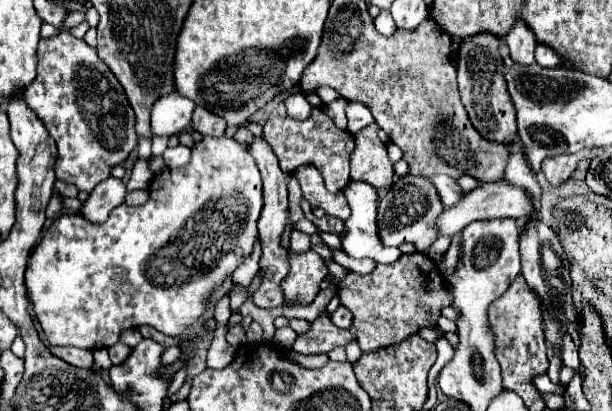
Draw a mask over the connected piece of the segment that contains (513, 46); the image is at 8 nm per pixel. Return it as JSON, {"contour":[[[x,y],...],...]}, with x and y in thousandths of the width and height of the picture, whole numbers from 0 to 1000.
{"contour":[[[846,44],[837,73],[827,83],[827,112],[833,117],[833,136],[840,151],[856,156],[856,161],[866,161],[876,151],[873,122],[879,112],[879,97],[869,68],[863,68],[863,58],[853,44]]]}

